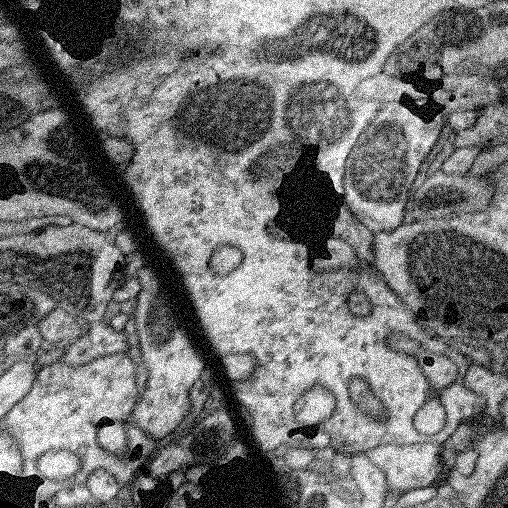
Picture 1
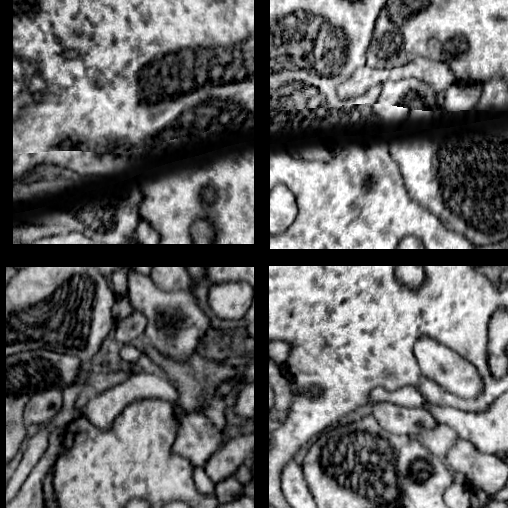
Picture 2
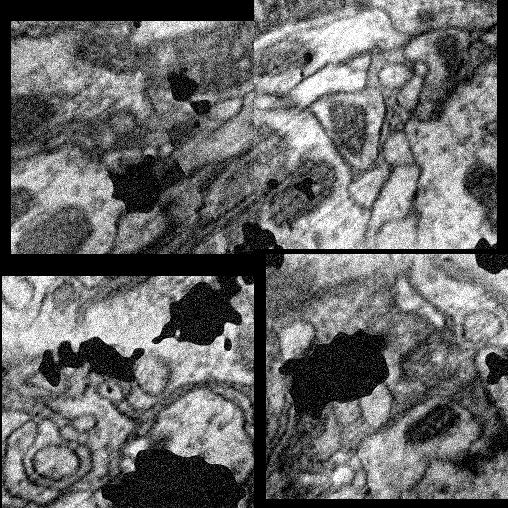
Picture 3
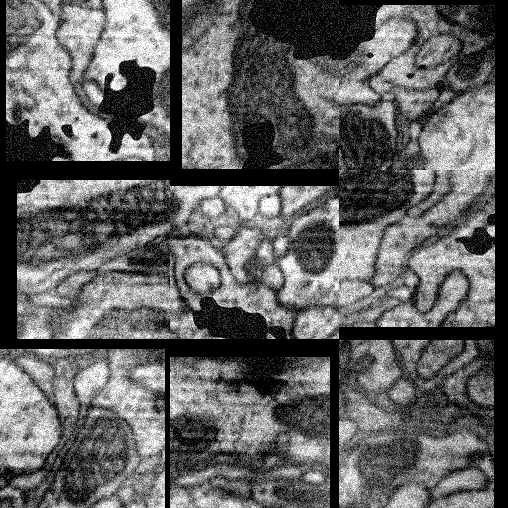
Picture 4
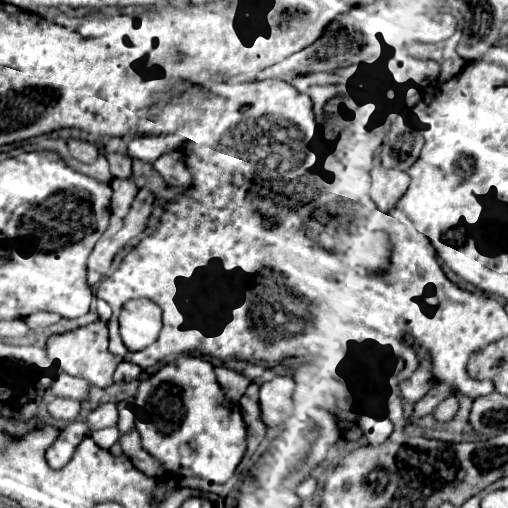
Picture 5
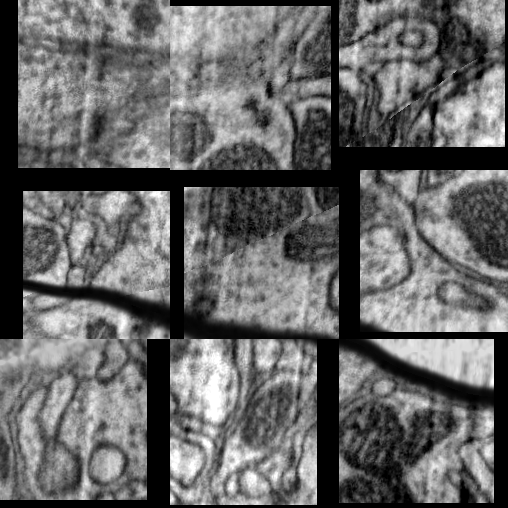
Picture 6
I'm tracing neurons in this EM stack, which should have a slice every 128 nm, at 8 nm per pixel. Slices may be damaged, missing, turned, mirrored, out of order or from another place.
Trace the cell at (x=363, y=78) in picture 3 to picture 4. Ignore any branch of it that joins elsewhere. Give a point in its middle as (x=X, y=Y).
(x=352, y=92)

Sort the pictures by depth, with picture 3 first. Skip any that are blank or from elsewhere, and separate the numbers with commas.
3, 4, 5, 6, 1, 2

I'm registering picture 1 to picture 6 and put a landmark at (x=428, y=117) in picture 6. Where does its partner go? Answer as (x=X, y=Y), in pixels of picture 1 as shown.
(x=440, y=180)

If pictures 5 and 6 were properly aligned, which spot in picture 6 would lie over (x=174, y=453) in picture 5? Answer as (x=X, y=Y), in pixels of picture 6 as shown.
(x=175, y=396)

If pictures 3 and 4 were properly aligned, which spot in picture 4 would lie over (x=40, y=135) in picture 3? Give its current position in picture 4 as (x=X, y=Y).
(x=196, y=456)

